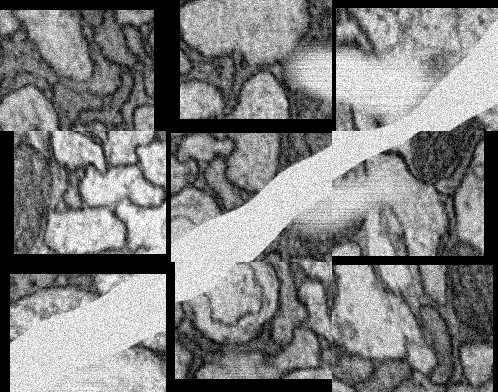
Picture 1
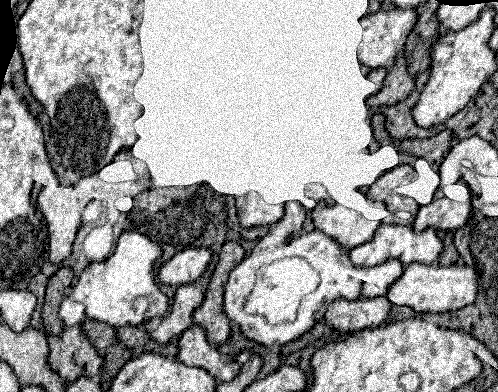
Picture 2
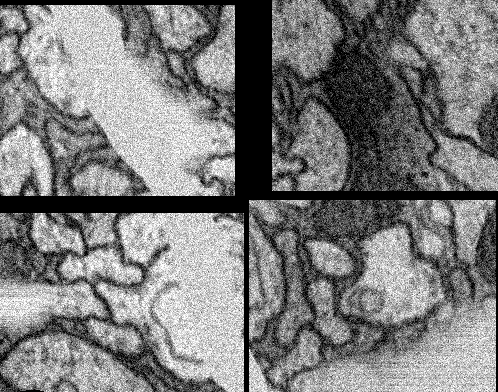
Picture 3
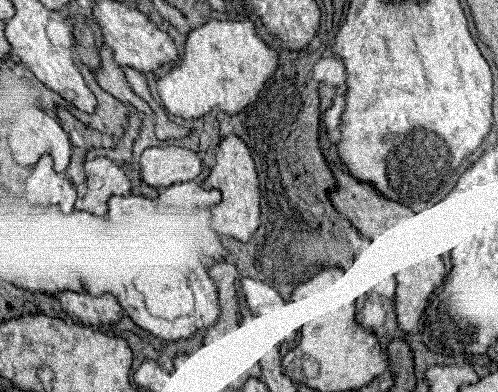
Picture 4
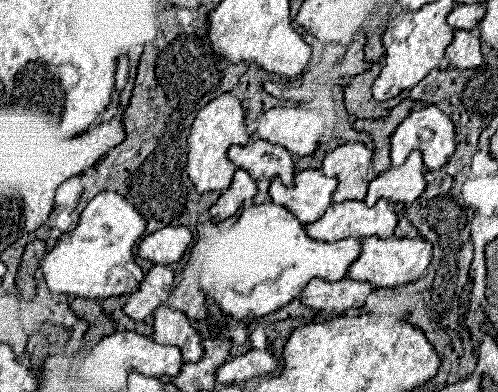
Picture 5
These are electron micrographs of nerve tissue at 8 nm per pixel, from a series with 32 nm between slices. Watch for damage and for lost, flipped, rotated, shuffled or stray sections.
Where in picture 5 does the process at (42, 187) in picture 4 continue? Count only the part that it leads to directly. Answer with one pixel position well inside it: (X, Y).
(403, 185)

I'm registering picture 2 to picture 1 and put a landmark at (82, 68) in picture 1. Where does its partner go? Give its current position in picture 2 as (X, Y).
(423, 114)

